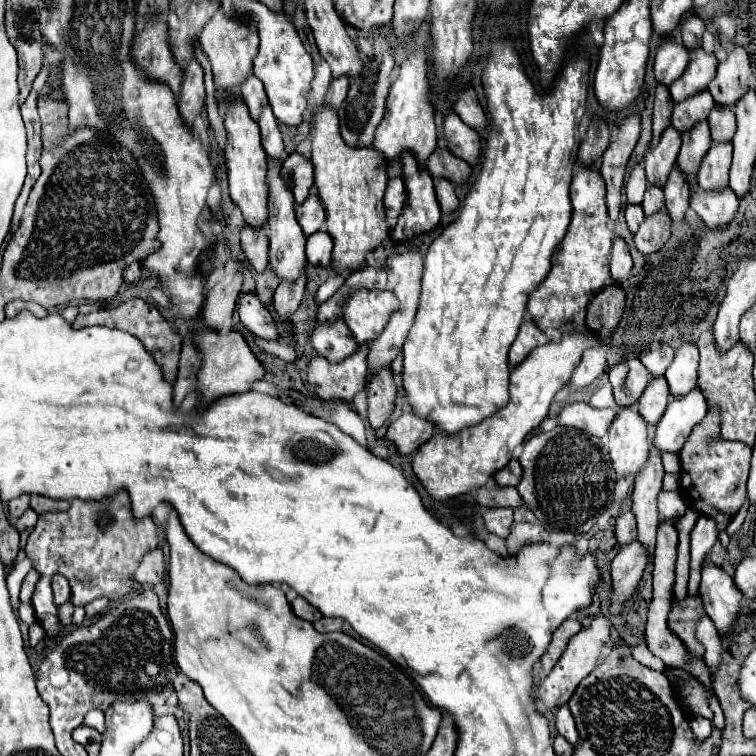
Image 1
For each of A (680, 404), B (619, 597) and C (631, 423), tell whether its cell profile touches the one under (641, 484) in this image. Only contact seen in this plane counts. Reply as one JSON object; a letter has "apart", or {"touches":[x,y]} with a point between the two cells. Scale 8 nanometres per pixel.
{"A":{"touches":[657,448]},"B":{"touches":[644,547]},"C":{"touches":[645,461]}}

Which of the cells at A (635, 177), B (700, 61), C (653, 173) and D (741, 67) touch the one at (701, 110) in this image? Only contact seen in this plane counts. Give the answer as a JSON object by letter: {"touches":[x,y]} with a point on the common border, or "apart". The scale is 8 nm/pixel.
{"A":"apart","B":{"touches":[690,95]},"C":{"touches":[675,128]},"D":{"touches":[711,95]}}

